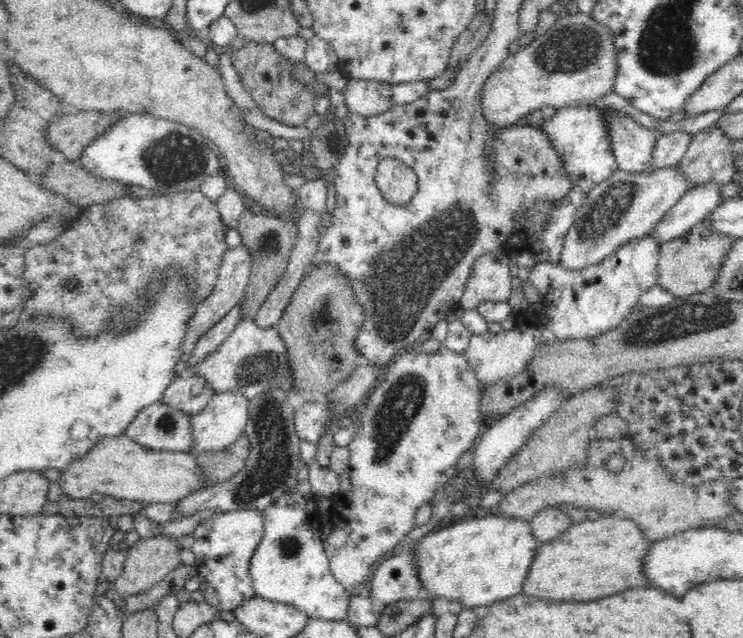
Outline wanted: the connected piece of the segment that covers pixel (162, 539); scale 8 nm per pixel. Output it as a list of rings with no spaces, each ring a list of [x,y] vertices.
[[[167,536],[140,538],[127,551],[124,570],[113,581],[114,588],[123,597],[148,590],[182,563],[180,549],[176,541]]]

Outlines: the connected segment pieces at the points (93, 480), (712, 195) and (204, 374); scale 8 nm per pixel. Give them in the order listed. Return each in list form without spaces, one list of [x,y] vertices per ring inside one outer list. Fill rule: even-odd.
[[[125,433],[98,440],[85,455],[66,466],[58,481],[63,494],[69,496],[70,499],[90,498],[94,492],[100,492],[104,496],[108,495],[117,499],[133,500],[144,504],[178,504],[185,496],[206,488],[206,486],[203,486],[203,476],[201,476],[201,470],[197,467],[194,454],[148,449],[145,446],[137,445]]]
[[[706,182],[688,192],[666,212],[662,220],[651,230],[658,244],[664,244],[690,232],[698,222],[705,220],[724,198],[720,196],[722,184]]]
[[[245,319],[228,338],[206,358],[193,366],[192,373],[201,376],[214,393],[239,391],[248,401],[262,392],[280,388],[293,397],[294,384],[285,342],[276,327],[262,329],[252,319]]]

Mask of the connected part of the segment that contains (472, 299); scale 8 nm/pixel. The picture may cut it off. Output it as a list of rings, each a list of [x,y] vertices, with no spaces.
[[[502,249],[479,257],[470,273],[460,310],[476,309],[484,301],[507,302],[513,290],[509,266],[510,259]]]

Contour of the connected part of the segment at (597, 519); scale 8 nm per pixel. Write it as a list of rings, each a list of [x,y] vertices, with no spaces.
[[[602,514],[572,524],[562,536],[537,548],[523,584],[523,594],[558,602],[588,602],[628,588],[646,586],[642,574],[648,539],[638,525],[622,515]]]

